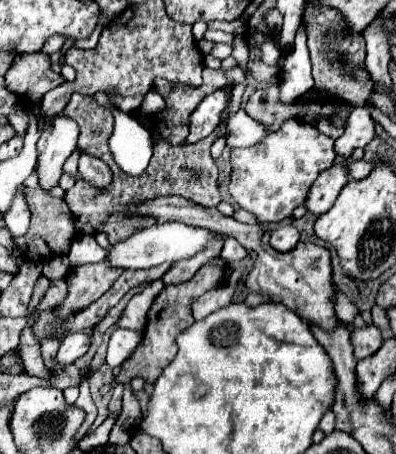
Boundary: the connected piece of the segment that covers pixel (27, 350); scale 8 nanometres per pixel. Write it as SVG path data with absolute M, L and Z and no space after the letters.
M34 313L25 328L23 329L20 337L18 348L20 349L20 357L26 373L31 376L40 378L48 378L52 373L46 369L43 364L43 359L40 351L40 344L34 338L32 333L32 326L39 317L39 313Z

